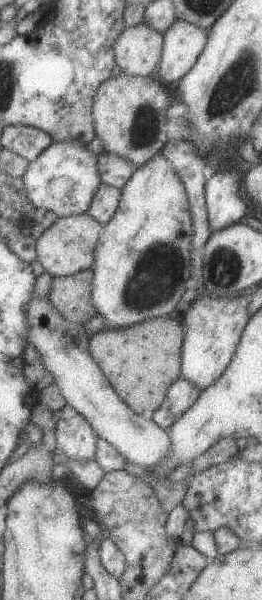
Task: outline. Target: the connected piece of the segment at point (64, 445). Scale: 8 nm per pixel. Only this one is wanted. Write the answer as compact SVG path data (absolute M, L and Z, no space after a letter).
M74 406L57 417L57 439L61 450L73 460L92 461L98 456L98 432Z

